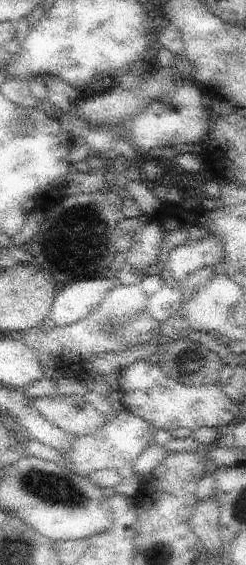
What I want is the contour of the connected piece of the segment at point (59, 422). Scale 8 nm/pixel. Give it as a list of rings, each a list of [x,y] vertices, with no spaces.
[[[48,395],[30,399],[30,404],[52,425],[78,435],[92,435],[110,420],[110,416],[90,406],[82,396]]]

